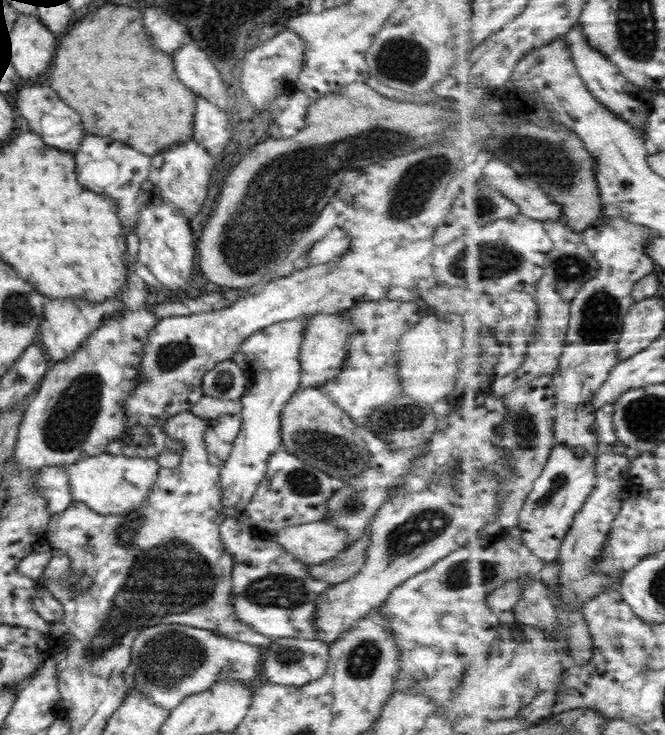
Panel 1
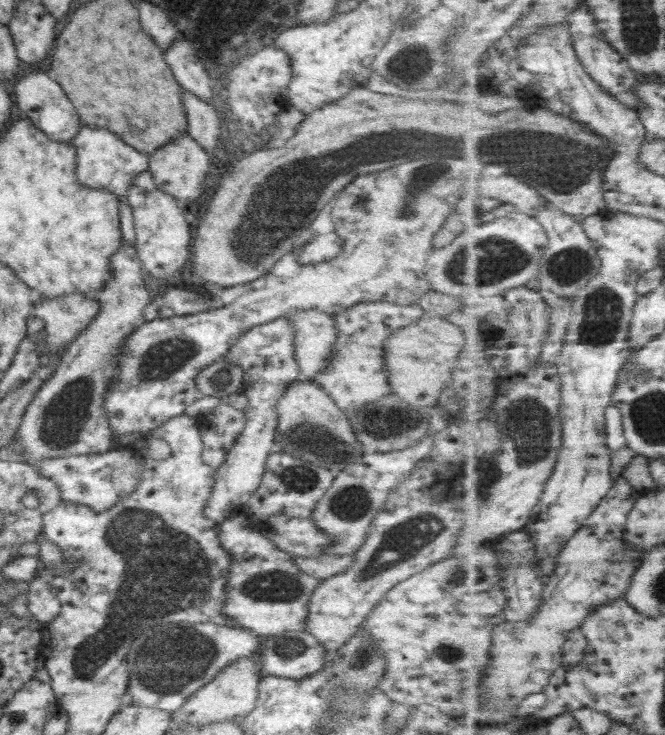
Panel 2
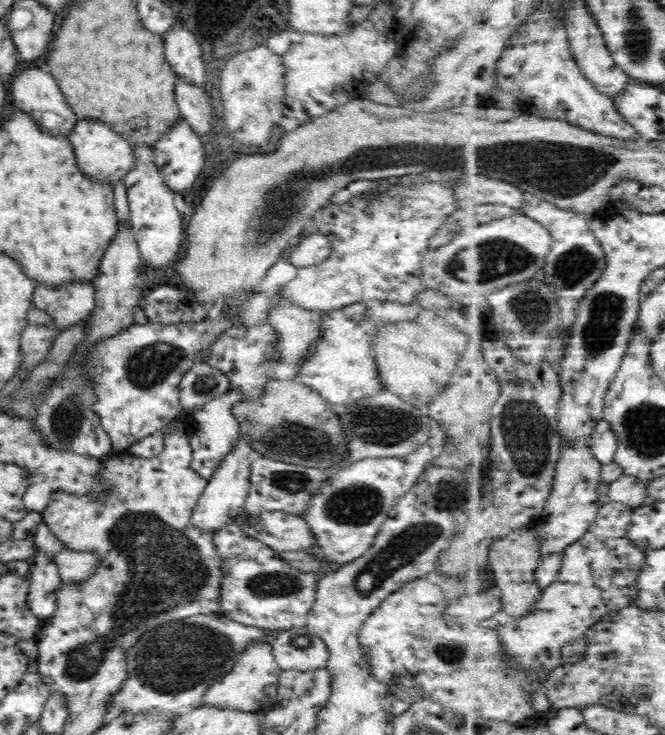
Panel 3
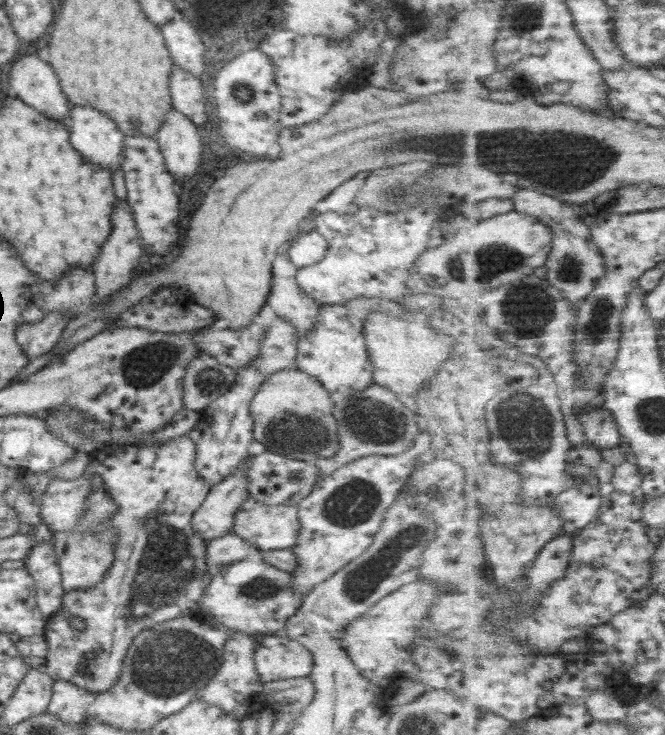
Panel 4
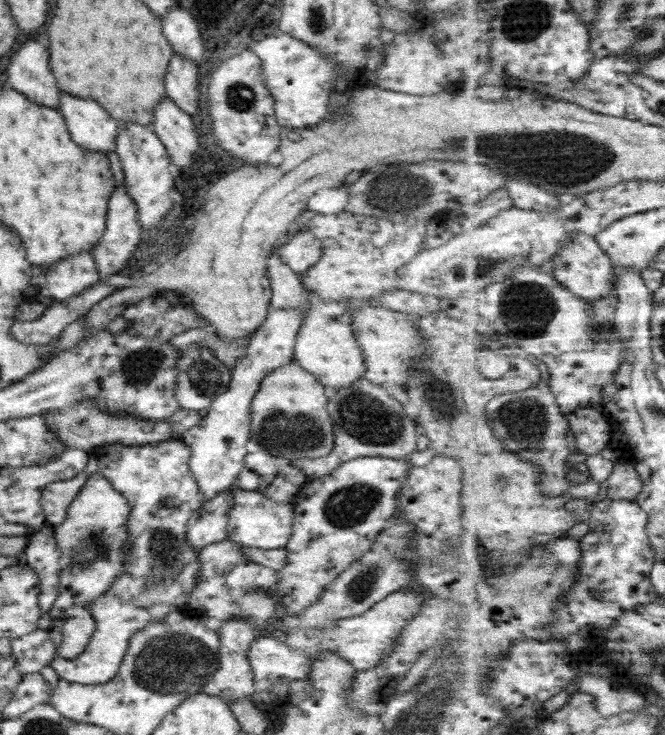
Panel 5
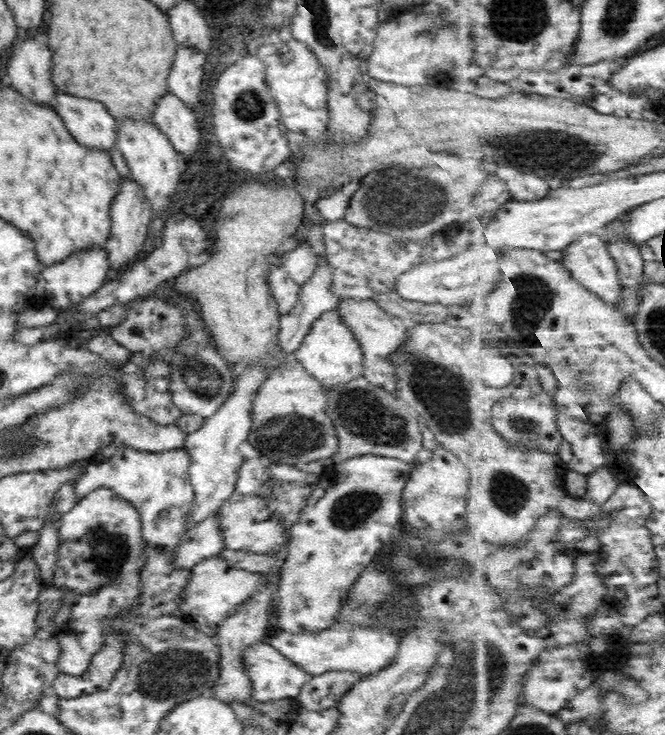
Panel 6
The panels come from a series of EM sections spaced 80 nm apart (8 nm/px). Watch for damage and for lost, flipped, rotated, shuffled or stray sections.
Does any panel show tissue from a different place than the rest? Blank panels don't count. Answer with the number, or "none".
none

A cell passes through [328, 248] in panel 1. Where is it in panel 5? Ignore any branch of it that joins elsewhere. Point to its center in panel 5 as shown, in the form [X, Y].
[300, 251]

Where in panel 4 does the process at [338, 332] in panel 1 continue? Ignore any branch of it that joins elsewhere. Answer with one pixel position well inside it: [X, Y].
[288, 301]

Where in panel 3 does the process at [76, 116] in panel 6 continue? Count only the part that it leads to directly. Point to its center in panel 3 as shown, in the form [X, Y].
[103, 158]

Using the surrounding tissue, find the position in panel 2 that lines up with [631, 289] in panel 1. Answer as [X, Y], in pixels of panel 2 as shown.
[630, 285]

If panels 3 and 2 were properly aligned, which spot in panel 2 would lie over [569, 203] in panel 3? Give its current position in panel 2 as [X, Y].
[567, 200]

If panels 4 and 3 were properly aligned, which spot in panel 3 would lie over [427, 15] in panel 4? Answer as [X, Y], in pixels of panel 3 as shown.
[428, 36]

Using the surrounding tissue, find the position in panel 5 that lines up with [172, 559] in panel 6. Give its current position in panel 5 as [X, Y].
[170, 550]

